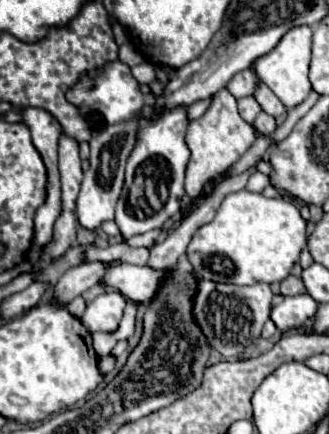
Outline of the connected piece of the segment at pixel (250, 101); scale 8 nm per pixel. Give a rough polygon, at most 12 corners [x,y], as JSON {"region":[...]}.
{"region":[[254,97],[238,99],[242,119],[250,125],[262,111]]}

